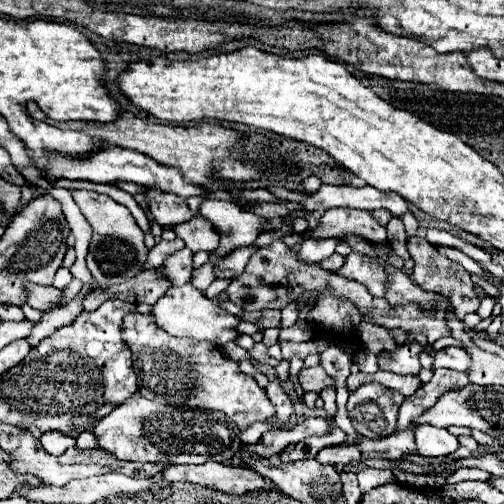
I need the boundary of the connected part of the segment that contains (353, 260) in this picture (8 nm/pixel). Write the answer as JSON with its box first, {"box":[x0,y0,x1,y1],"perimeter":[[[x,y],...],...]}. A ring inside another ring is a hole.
{"box":[336,253,388,295],"perimeter":[[[350,253],[344,267],[340,267],[336,273],[360,281],[372,295],[384,295],[384,279],[388,279],[388,275],[384,275],[384,267],[380,267],[380,263],[368,263],[364,255]]]}

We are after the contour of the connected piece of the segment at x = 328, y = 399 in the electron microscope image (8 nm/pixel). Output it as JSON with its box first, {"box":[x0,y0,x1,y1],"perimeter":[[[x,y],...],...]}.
{"box":[320,387,336,415],"perimeter":[[[328,387],[324,393],[320,393],[320,397],[324,399],[324,411],[328,415],[336,413],[336,391],[332,387]]]}

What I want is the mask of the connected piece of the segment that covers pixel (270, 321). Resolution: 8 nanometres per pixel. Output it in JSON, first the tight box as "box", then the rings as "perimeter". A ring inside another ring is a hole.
{"box":[258,309,280,327],"perimeter":[[[264,309],[262,319],[258,321],[260,327],[280,327],[280,311],[276,309]]]}

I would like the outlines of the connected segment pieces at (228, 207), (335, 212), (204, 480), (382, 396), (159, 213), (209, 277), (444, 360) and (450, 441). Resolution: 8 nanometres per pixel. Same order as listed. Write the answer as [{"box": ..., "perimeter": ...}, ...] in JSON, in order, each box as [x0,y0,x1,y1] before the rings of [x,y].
[{"box":[200,201,266,259],"perimeter":[[[204,201],[200,205],[200,213],[216,227],[220,235],[220,245],[212,251],[214,259],[222,259],[234,249],[254,243],[266,223],[264,217],[248,209],[240,209],[234,201]]]},{"box":[306,207,386,243],"perimeter":[[[340,207],[330,209],[322,215],[320,227],[316,231],[306,231],[310,237],[342,237],[356,233],[374,243],[386,243],[386,227],[382,227],[370,211]]]},{"box":[160,461,268,493],"perimeter":[[[208,461],[204,465],[166,465],[160,473],[164,481],[190,481],[202,487],[214,487],[224,493],[250,493],[250,491],[266,491],[268,483],[262,475],[252,469],[230,467],[222,463]]]},{"box":[348,383,406,439],"perimeter":[[[364,383],[350,393],[348,417],[354,429],[370,439],[388,437],[396,429],[398,409],[406,397],[380,383]]]},{"box":[146,189,194,227],"perimeter":[[[148,189],[146,195],[150,201],[150,211],[162,227],[172,227],[194,217],[194,213],[186,207],[186,201],[178,195],[162,193],[160,189]]]},{"box":[192,261,216,291],"perimeter":[[[208,261],[200,269],[194,269],[194,273],[192,273],[192,285],[196,285],[200,291],[206,291],[206,287],[216,279],[216,275],[212,271],[212,265],[214,263]]]},{"box":[434,347,470,371],"perimeter":[[[446,347],[440,349],[434,357],[434,369],[446,367],[446,369],[456,369],[456,371],[468,371],[470,369],[470,359],[464,349],[458,347]]]},{"box":[414,425,458,457],"perimeter":[[[416,425],[414,427],[416,449],[424,457],[450,455],[458,449],[458,439],[450,435],[446,429],[438,429],[432,425]]]}]

